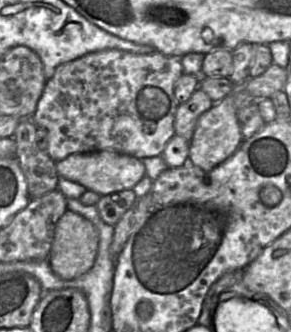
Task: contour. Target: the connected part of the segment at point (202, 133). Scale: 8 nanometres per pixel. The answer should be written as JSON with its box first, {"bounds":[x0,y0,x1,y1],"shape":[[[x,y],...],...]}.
{"bounds":[188,92,242,171],"shape":[[[231,92],[199,117],[194,135],[189,142],[188,163],[192,163],[205,171],[210,171],[232,156],[242,141],[241,127]]]}

